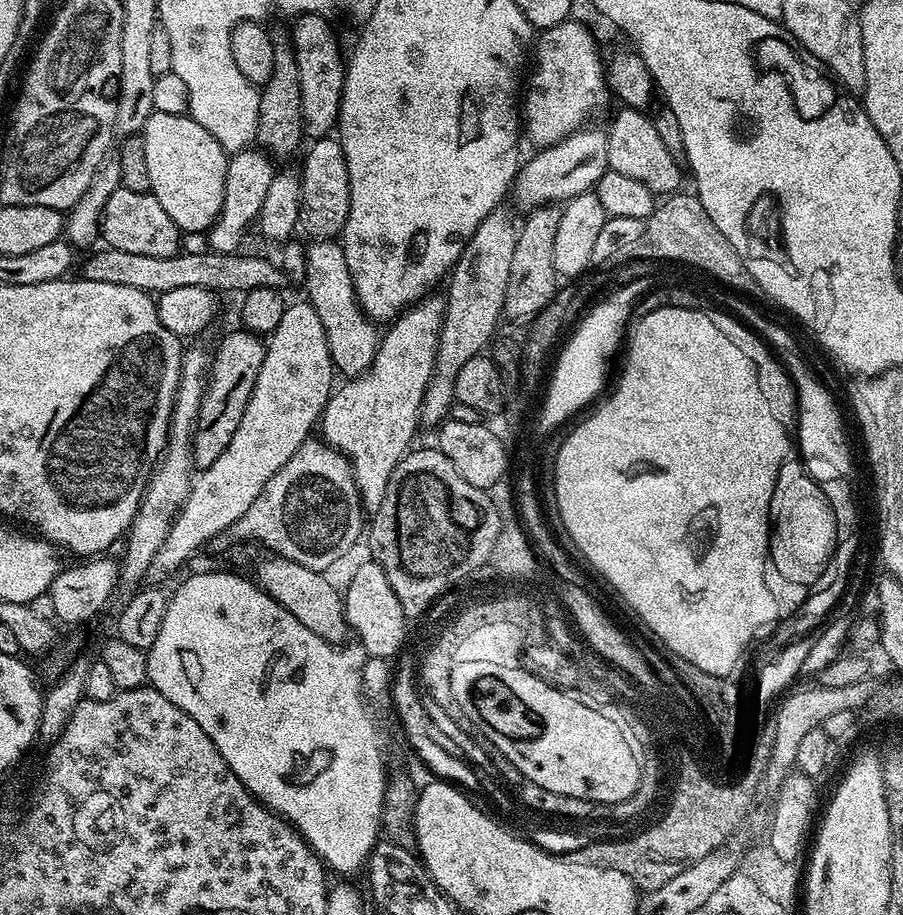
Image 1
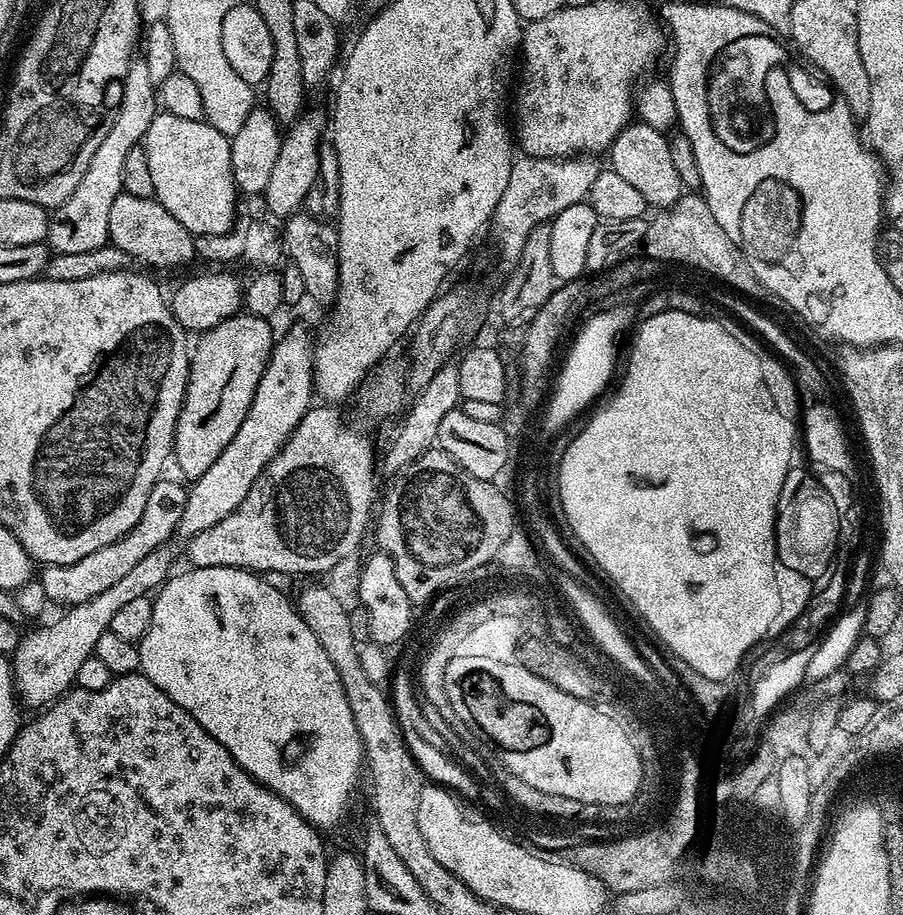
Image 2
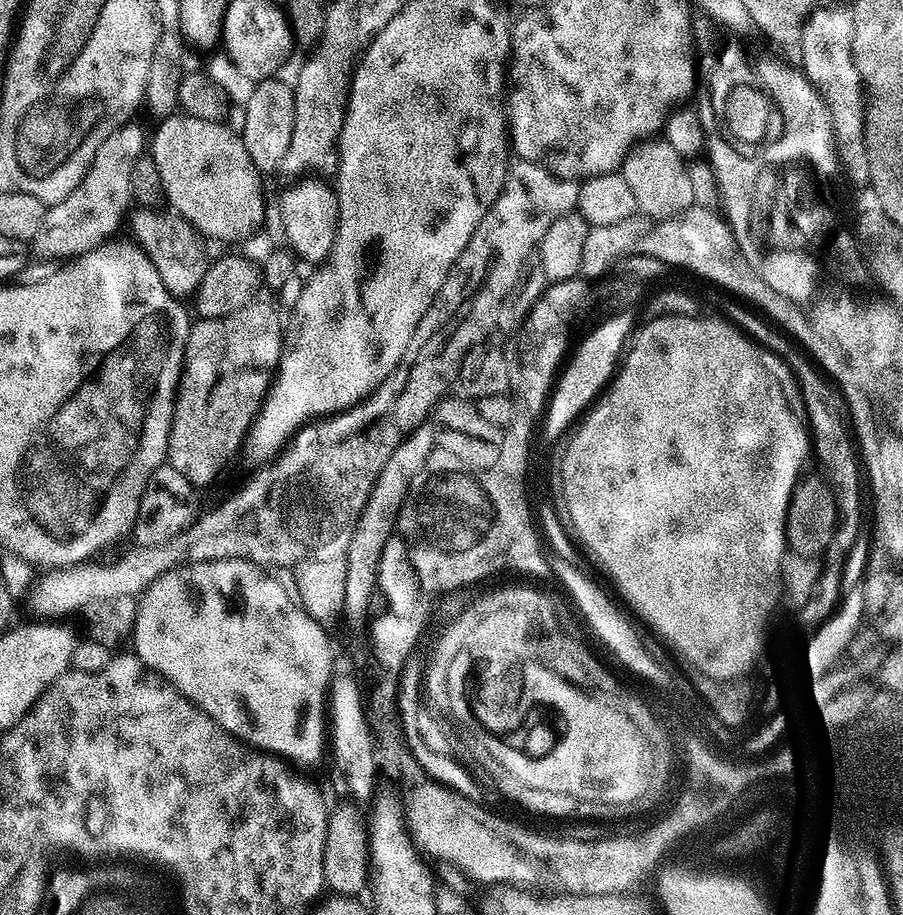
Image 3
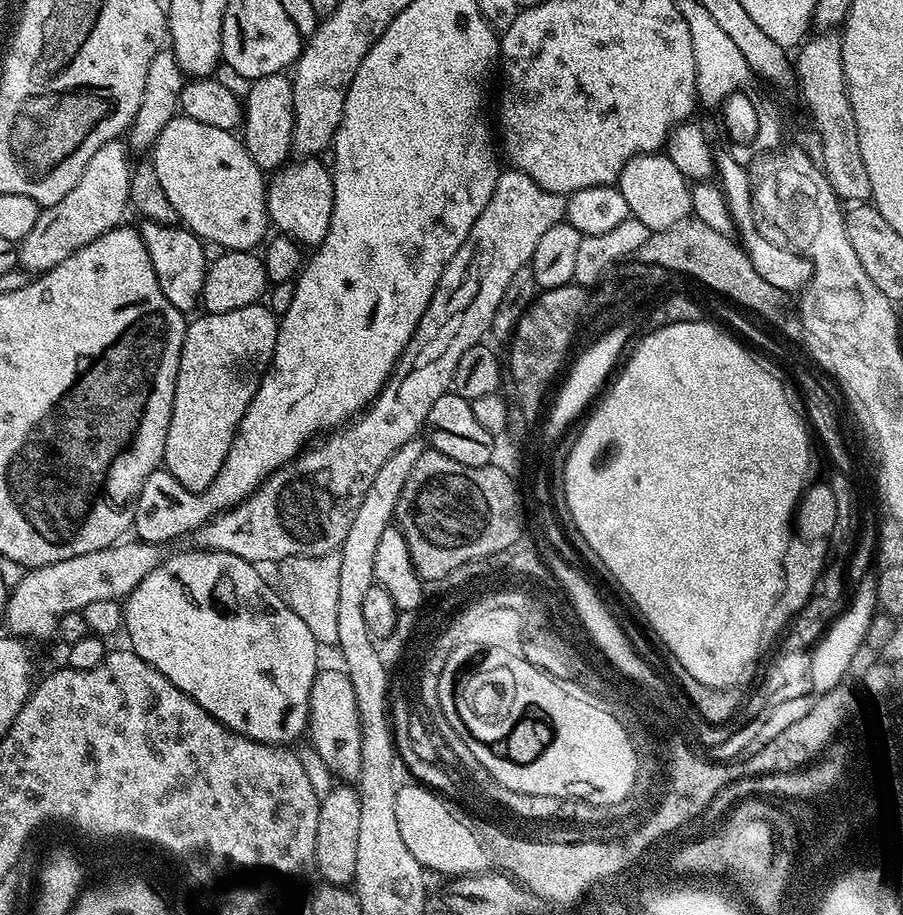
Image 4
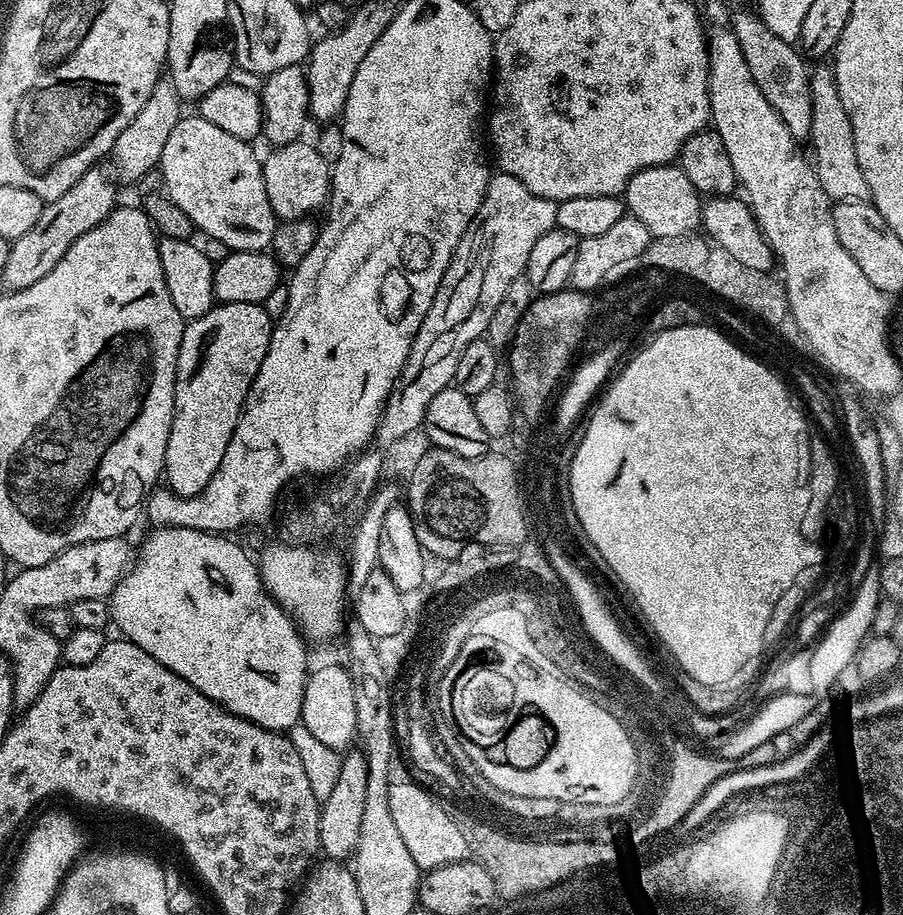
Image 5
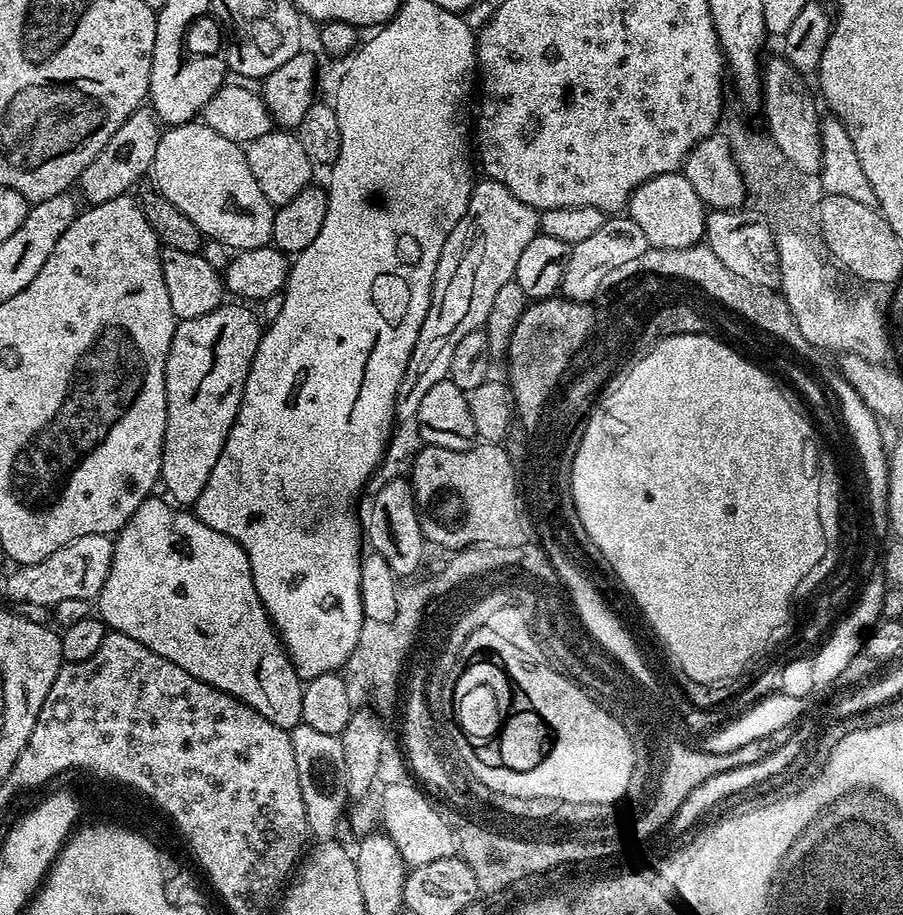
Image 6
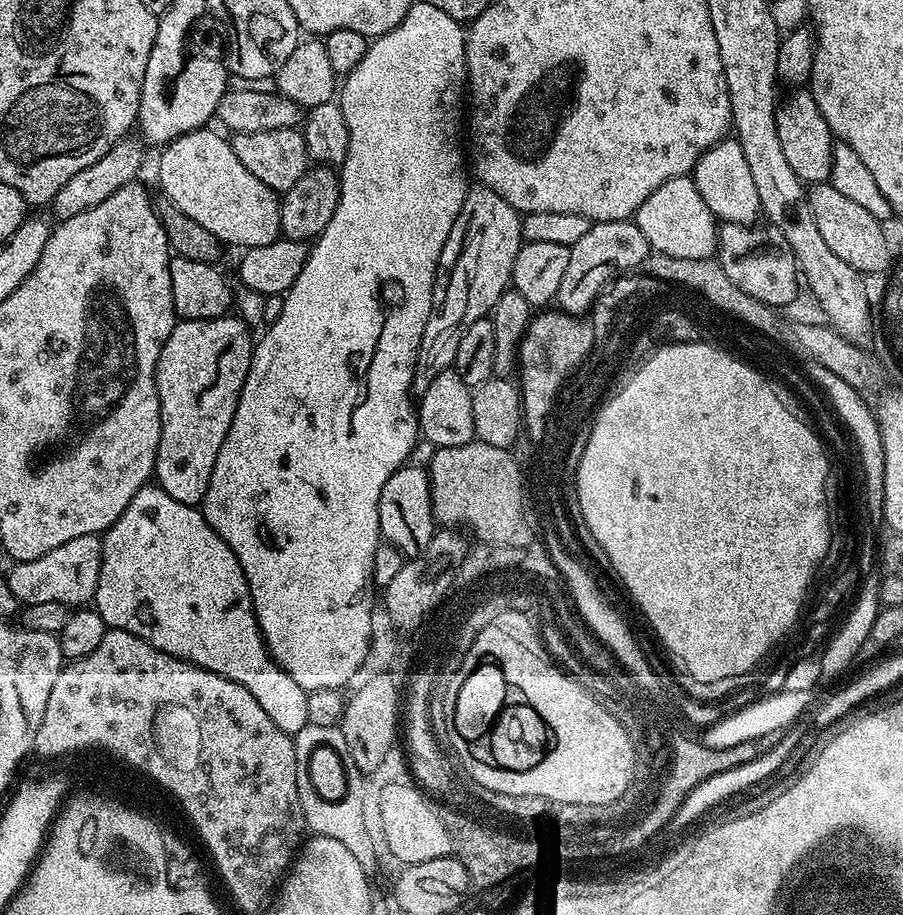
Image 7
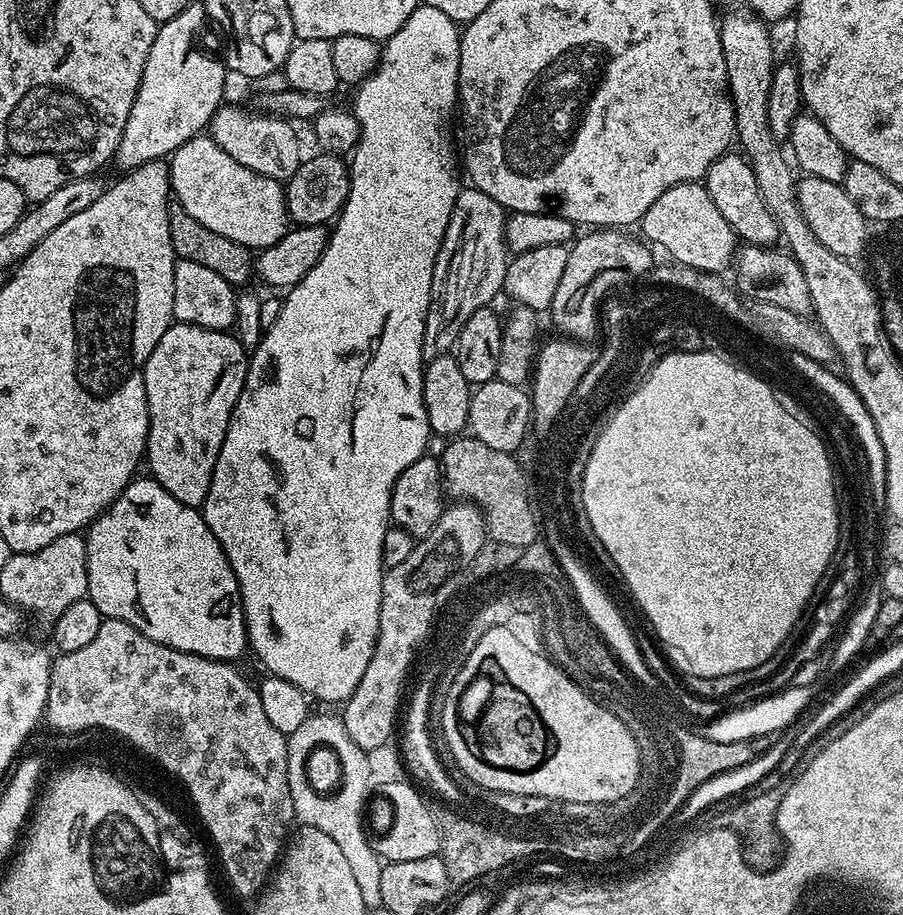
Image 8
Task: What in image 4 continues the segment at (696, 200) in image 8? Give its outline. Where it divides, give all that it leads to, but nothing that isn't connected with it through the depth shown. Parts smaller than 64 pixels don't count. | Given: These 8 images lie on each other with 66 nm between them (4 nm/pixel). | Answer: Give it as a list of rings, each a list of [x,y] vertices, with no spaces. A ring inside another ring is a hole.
[[[644,152],[641,156],[630,158],[620,171],[618,186],[632,211],[631,219],[642,222],[649,233],[666,230],[693,215],[690,180],[666,154]]]

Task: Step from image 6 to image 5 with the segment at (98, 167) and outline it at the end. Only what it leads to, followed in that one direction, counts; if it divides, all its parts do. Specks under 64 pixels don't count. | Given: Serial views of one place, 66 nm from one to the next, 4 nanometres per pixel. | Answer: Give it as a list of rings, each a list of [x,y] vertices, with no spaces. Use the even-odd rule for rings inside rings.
[[[158,81],[154,90],[151,91],[146,103],[139,110],[138,114],[131,120],[130,125],[118,134],[114,146],[109,152],[109,159],[112,160],[113,173],[124,182],[136,182],[144,177],[151,169],[159,165],[162,149],[166,146],[166,139],[170,132],[182,118],[182,102],[176,93],[171,81]]]

